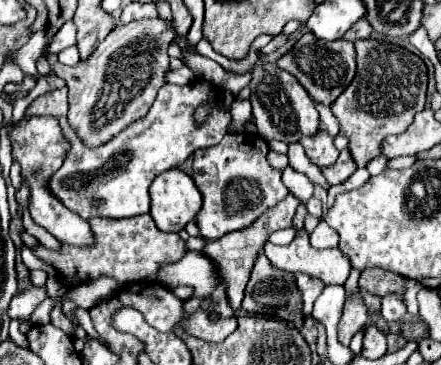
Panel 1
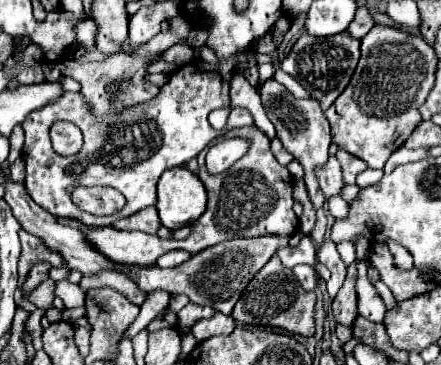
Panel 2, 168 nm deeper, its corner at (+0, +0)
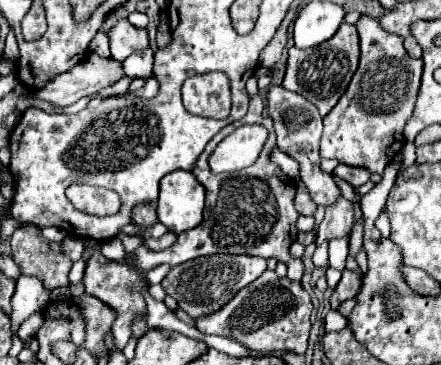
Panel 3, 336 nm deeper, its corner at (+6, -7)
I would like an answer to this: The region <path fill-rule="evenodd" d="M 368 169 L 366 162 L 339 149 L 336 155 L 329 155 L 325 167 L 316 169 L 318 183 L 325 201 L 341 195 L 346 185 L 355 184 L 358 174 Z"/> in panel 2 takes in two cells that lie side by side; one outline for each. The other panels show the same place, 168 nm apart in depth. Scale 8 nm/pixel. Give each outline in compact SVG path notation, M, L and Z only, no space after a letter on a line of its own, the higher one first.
M339 149L335 156L339 160L339 164L341 164L342 177L346 185L355 184L358 174L368 169L366 162L342 149Z
M329 155L325 167L318 167L316 173L325 201L333 196L341 195L346 184L342 177L341 164L335 155Z

